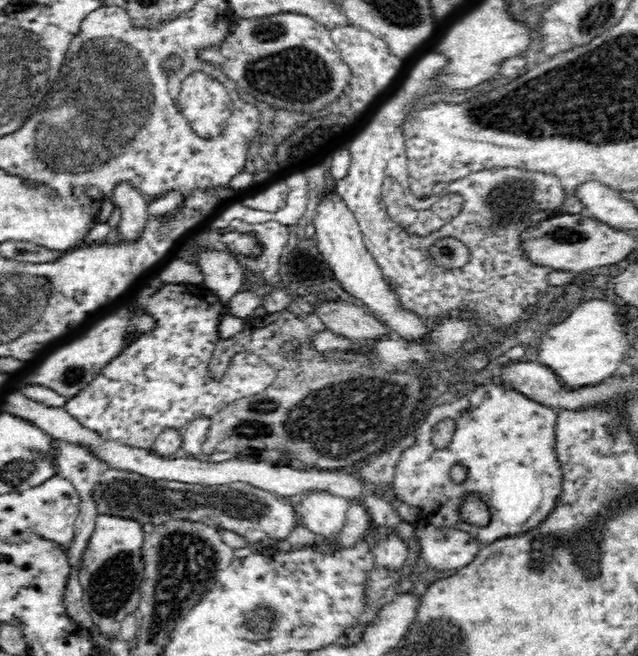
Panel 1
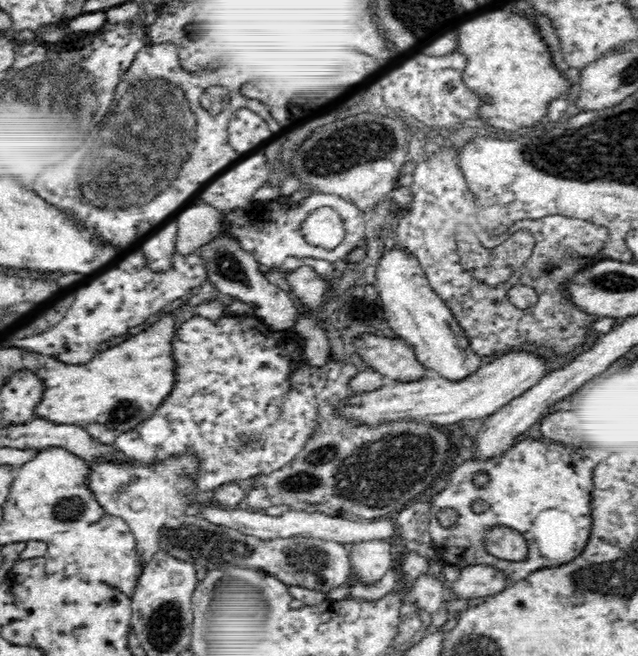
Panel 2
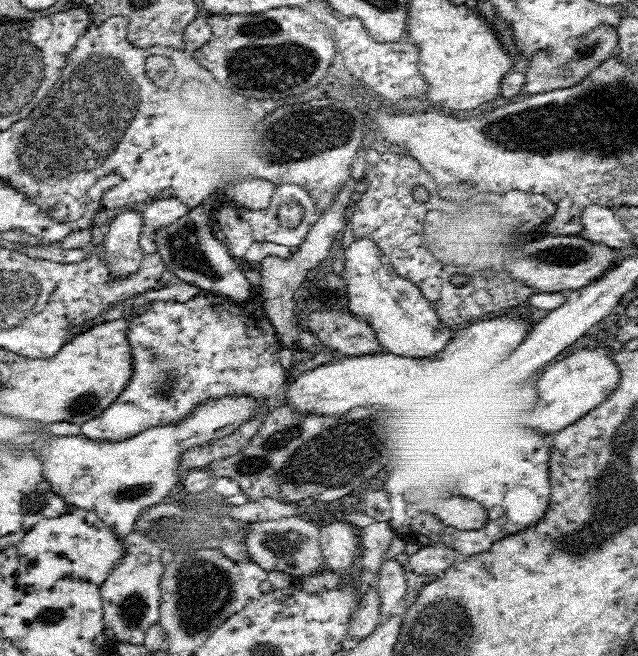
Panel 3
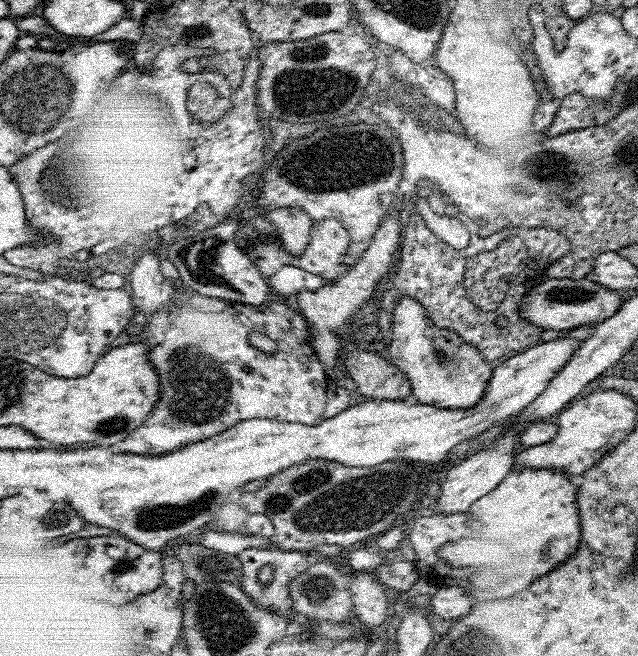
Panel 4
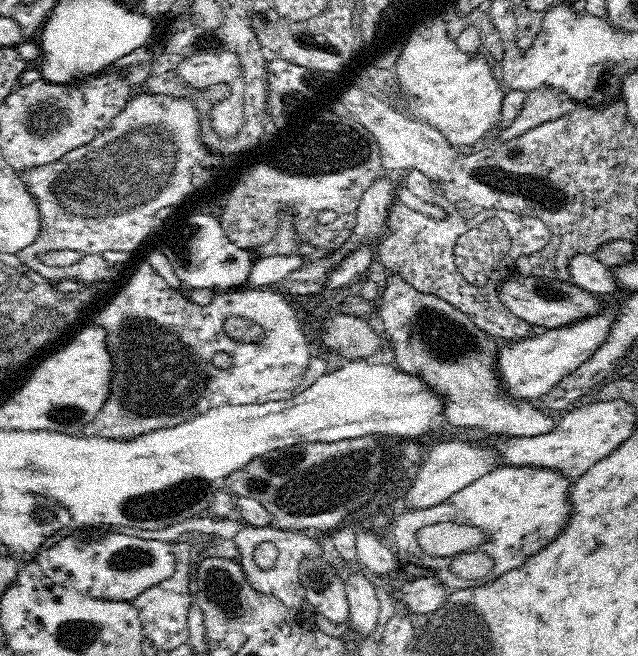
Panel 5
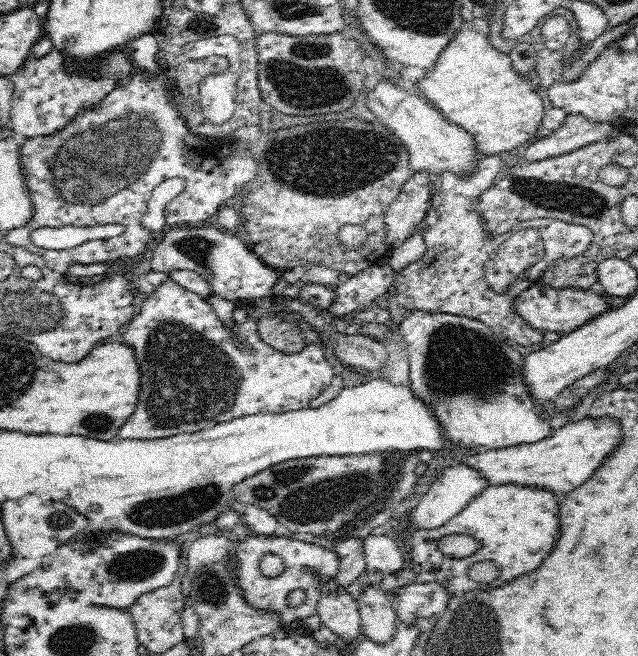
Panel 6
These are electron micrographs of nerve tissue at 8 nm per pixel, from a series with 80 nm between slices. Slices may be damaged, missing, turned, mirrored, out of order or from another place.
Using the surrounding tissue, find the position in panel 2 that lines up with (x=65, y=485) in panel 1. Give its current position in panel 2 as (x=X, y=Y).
(x=125, y=521)

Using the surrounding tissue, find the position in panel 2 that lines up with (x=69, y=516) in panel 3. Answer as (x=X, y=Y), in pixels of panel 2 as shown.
(x=96, y=528)

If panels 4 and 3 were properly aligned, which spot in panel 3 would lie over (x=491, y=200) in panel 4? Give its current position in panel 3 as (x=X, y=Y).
(x=451, y=162)

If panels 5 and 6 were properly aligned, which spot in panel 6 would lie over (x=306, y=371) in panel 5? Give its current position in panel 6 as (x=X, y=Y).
(x=334, y=383)

